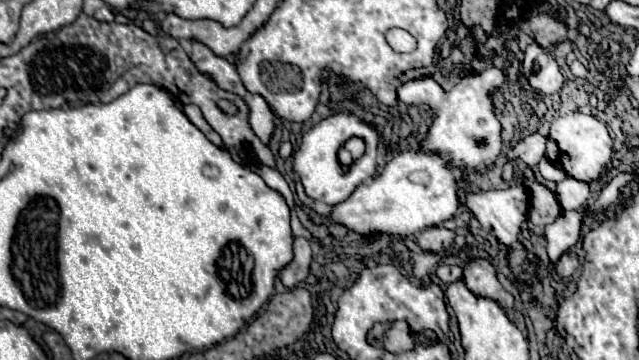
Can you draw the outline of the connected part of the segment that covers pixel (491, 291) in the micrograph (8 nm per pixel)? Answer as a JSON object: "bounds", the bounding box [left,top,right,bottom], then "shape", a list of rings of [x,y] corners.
{"bounds":[463,258,515,322],"shape":[[[471,258],[463,268],[463,280],[475,296],[491,298],[507,312],[509,320],[515,322],[513,294],[507,292],[497,280],[497,266],[493,262],[489,262],[487,258]]]}

